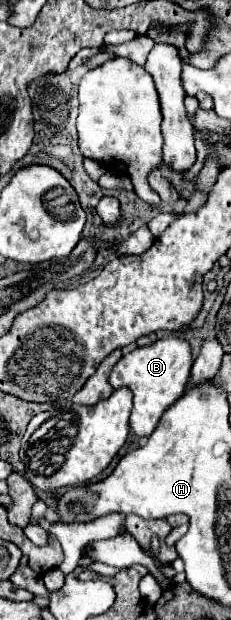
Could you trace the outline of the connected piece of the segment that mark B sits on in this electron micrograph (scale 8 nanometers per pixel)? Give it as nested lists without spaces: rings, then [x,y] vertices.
[[[174,335],[160,339],[154,345],[138,347],[116,363],[116,367],[110,373],[112,389],[128,387],[134,395],[134,407],[130,413],[132,435],[148,437],[156,429],[162,417],[162,411],[168,409],[176,401],[176,397],[180,397],[186,391],[186,385],[190,379],[190,367],[192,367],[190,345],[184,339]]]

